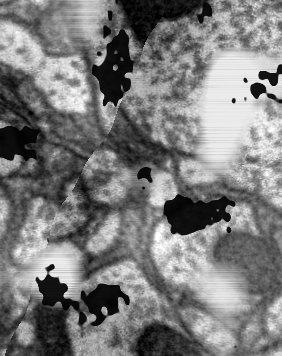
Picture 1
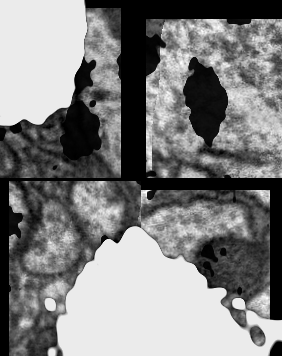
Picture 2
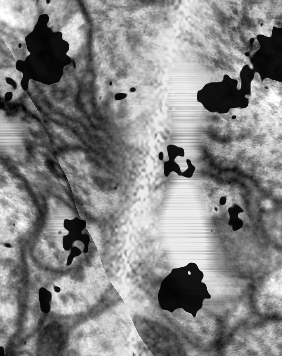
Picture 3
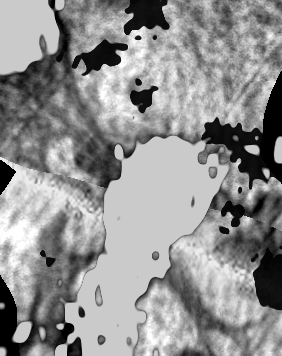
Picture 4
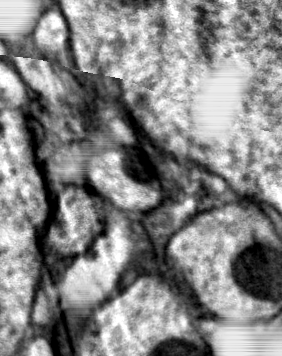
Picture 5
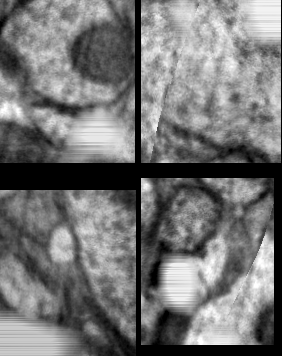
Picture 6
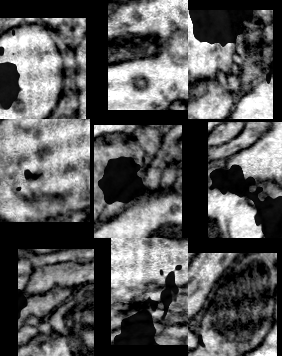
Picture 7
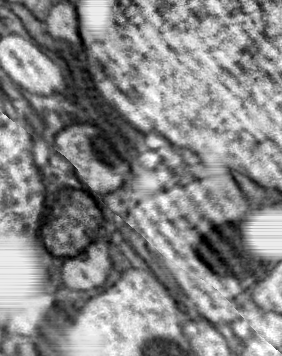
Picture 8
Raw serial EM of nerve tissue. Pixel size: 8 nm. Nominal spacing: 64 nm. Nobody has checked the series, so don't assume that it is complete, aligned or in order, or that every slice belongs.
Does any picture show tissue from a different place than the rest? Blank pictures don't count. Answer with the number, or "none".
7

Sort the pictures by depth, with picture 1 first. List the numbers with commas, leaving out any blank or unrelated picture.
1, 2, 3, 4, 5, 6, 8

